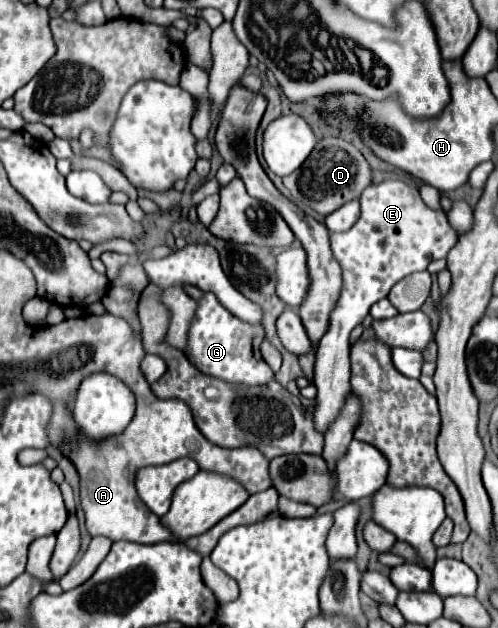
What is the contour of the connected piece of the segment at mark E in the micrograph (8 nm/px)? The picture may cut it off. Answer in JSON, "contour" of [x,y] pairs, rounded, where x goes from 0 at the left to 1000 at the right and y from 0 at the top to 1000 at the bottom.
{"contour":[[[773,285],[761,295],[745,295],[729,304],[725,346],[693,371],[665,371],[665,396],[673,412],[689,428],[689,463],[665,498],[661,527],[641,546],[633,575],[633,607],[637,645],[633,645],[633,677],[645,689],[657,689],[665,670],[681,661],[697,626],[705,626],[701,600],[701,530],[713,518],[729,514],[745,486],[777,473],[781,460],[809,441],[853,432],[869,412],[898,409],[902,396],[918,387],[922,374],[898,352],[894,336],[861,333],[841,304],[801,285]]]}

